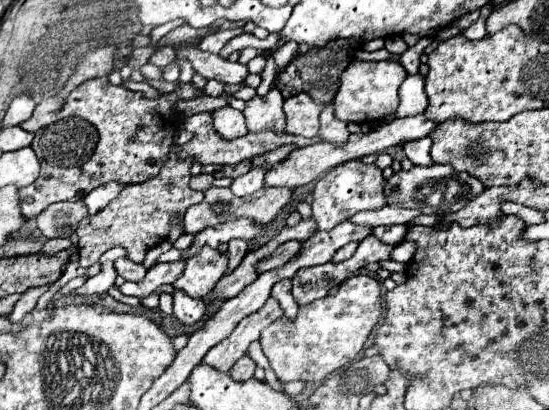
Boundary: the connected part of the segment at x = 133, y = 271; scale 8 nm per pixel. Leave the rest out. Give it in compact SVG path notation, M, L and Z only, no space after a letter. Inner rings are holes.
M121 257L115 261L115 269L117 273L125 279L125 281L141 281L143 275L147 273L147 269L141 265L141 263L135 263L127 257Z

